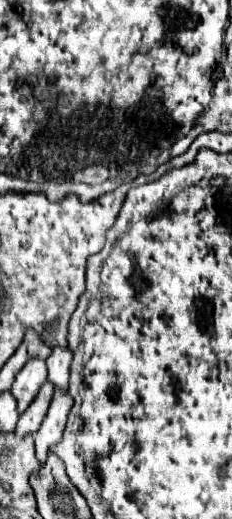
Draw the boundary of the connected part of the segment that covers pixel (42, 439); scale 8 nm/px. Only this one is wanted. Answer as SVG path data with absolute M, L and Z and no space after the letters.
M55 390L55 396L53 396L49 412L47 412L47 416L43 420L43 426L33 436L33 440L35 440L35 456L37 456L37 460L41 464L47 460L49 448L61 440L71 406L73 406L71 396L67 392L63 392L63 390Z

